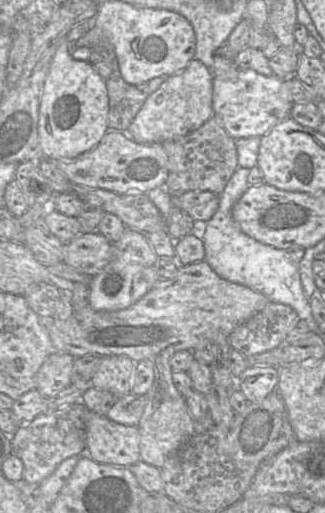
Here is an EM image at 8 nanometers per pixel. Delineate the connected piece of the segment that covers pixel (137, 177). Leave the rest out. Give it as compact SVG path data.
M108 127L106 134L92 150L74 160L54 161L71 183L101 188L117 194L147 193L165 186L168 177L168 157L162 144L139 144L127 131Z

